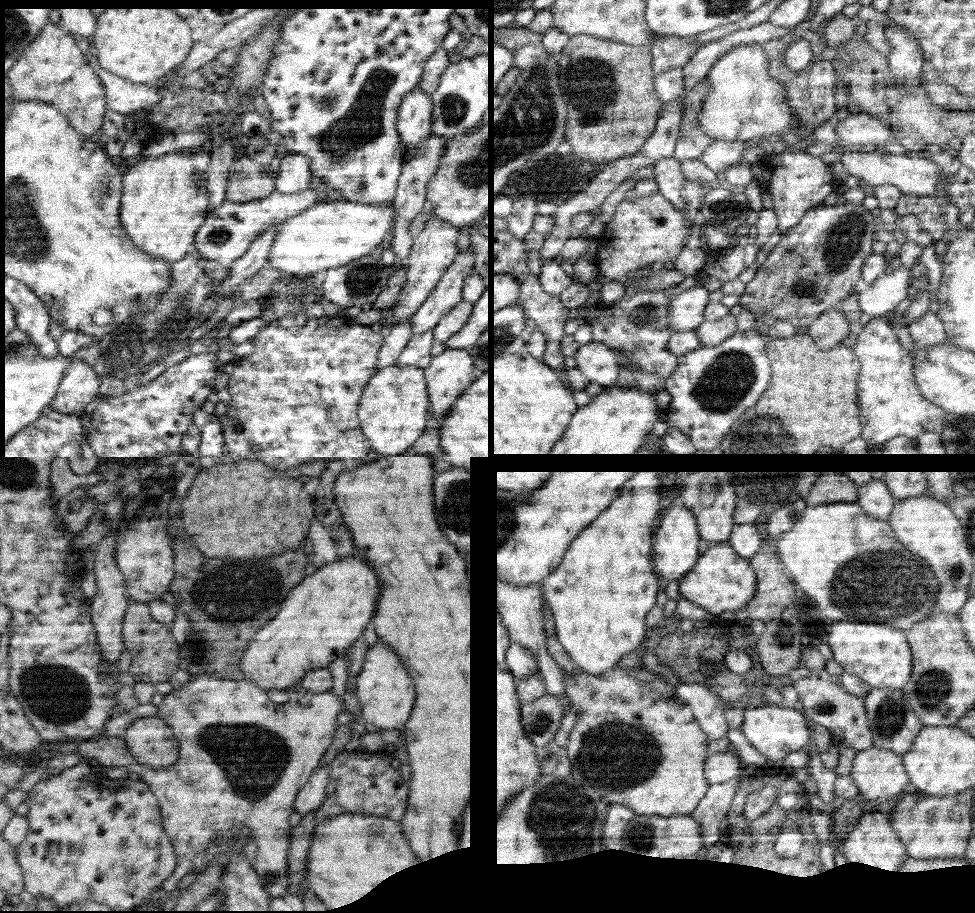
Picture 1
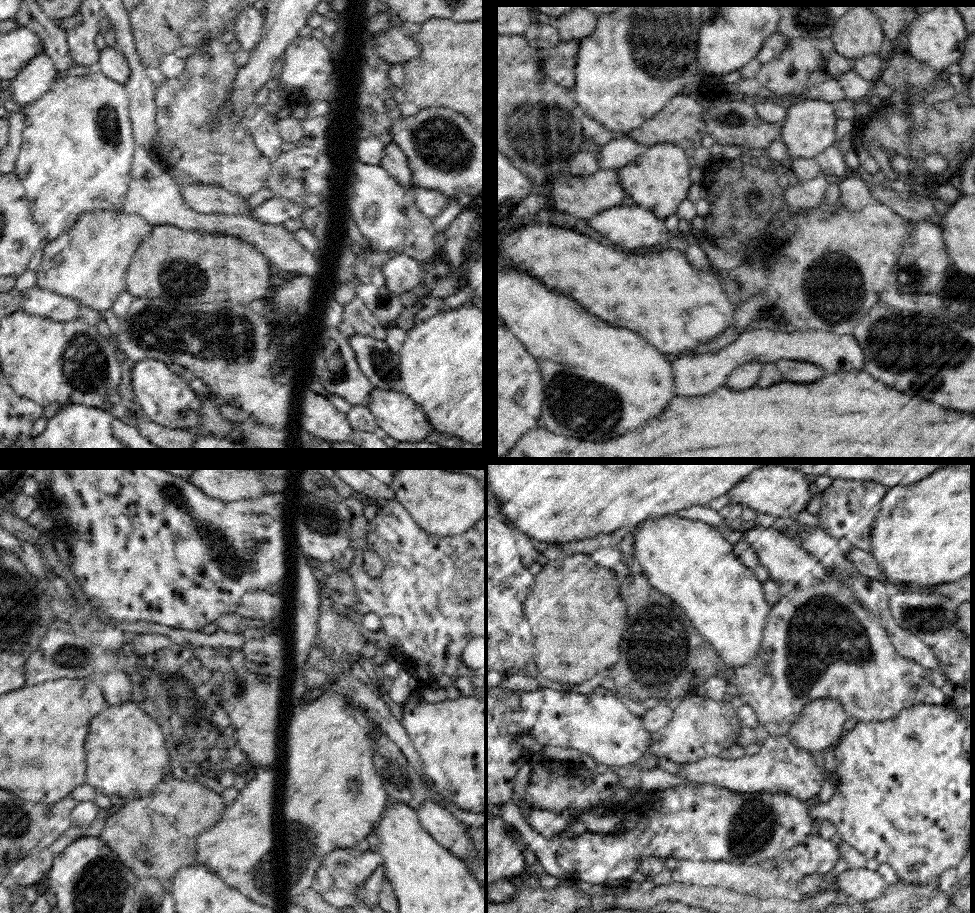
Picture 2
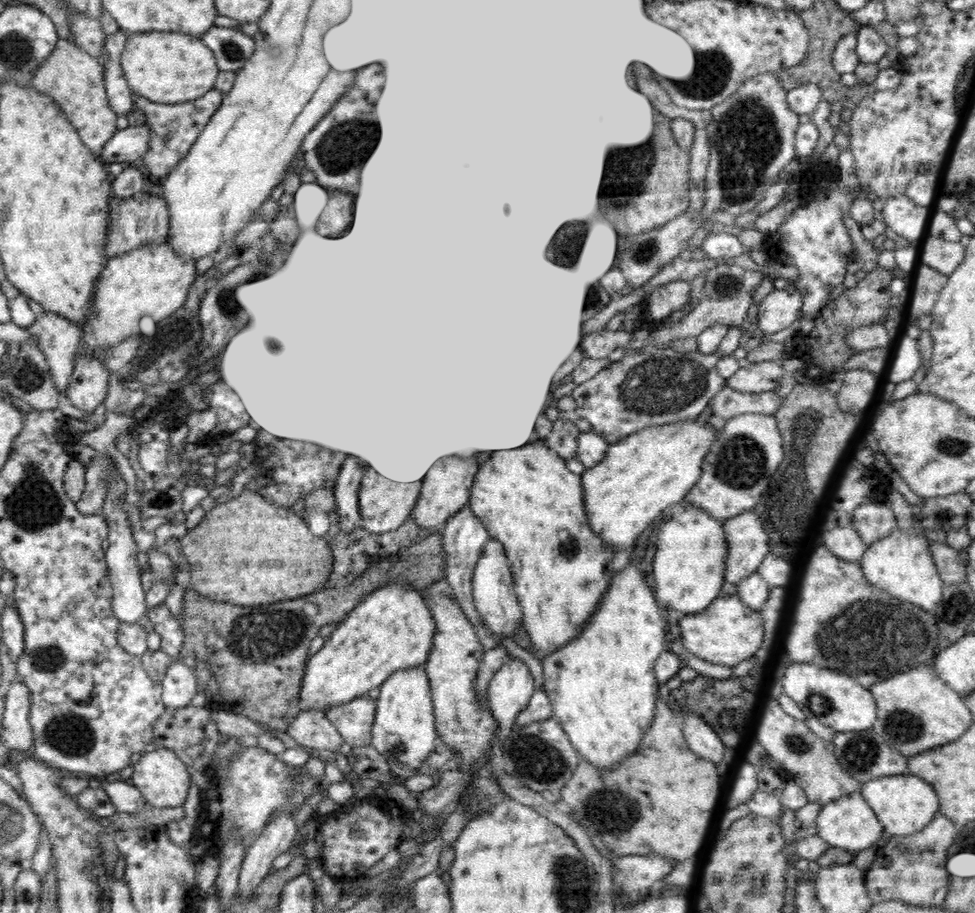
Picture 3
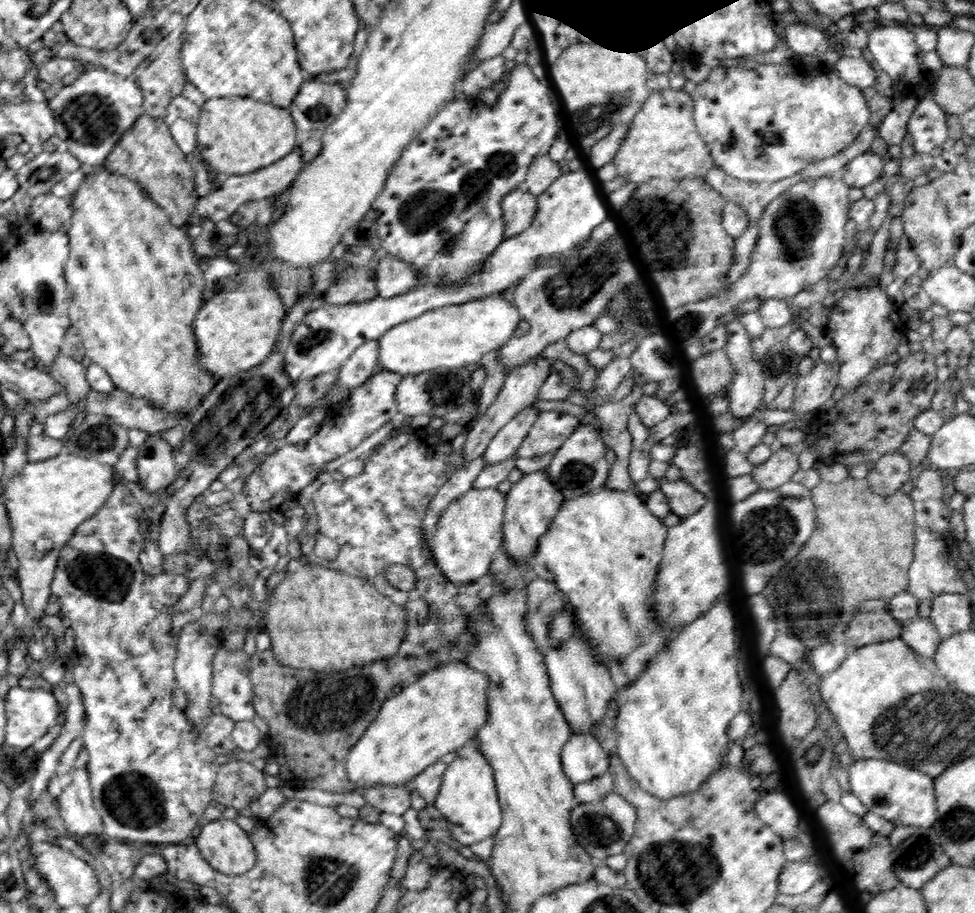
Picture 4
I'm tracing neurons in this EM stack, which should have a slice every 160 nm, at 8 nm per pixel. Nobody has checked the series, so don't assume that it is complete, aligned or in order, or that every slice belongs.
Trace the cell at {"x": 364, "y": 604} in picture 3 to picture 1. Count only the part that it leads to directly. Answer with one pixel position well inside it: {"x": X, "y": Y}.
{"x": 326, "y": 615}

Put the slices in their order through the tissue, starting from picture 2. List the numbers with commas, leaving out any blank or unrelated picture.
2, 1, 4, 3

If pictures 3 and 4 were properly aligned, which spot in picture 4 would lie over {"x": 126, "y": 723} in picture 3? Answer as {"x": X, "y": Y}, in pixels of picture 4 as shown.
{"x": 191, "y": 784}

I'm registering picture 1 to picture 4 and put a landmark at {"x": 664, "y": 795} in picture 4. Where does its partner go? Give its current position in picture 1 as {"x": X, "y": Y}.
{"x": 600, "y": 680}

